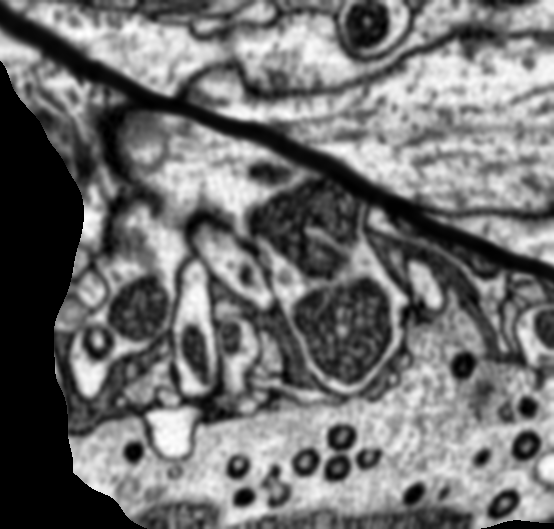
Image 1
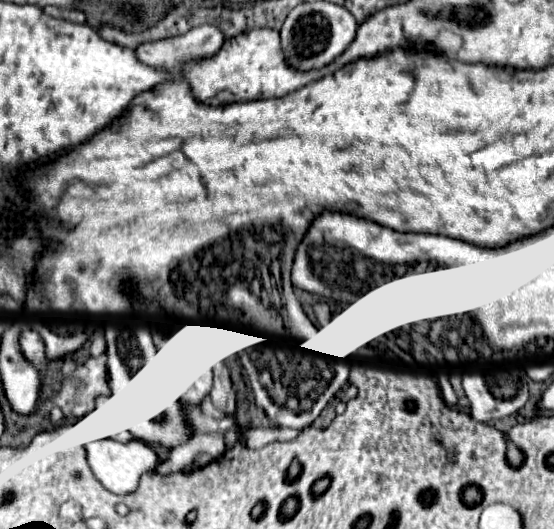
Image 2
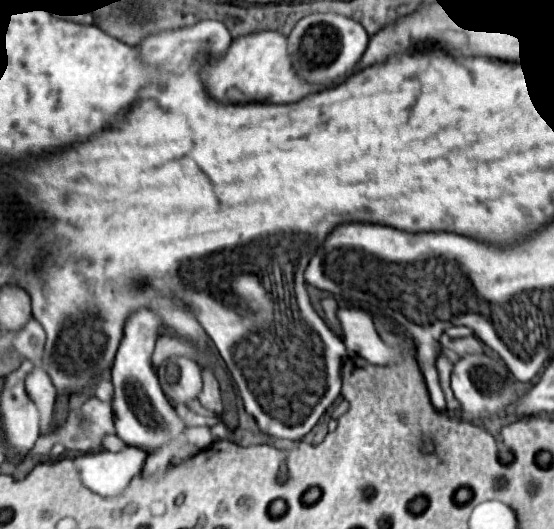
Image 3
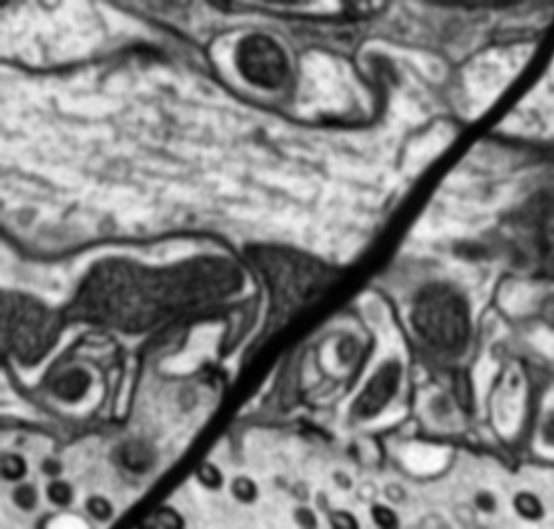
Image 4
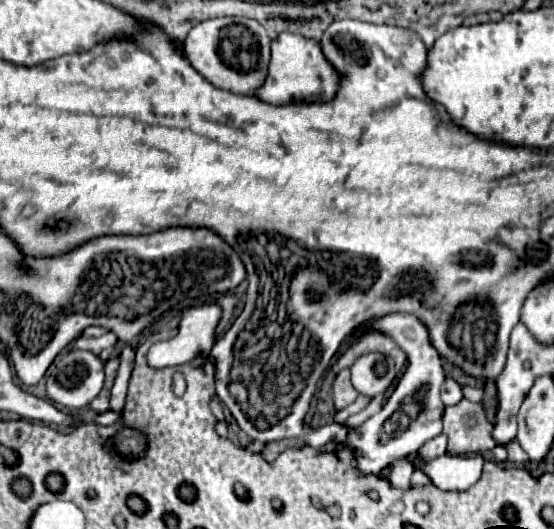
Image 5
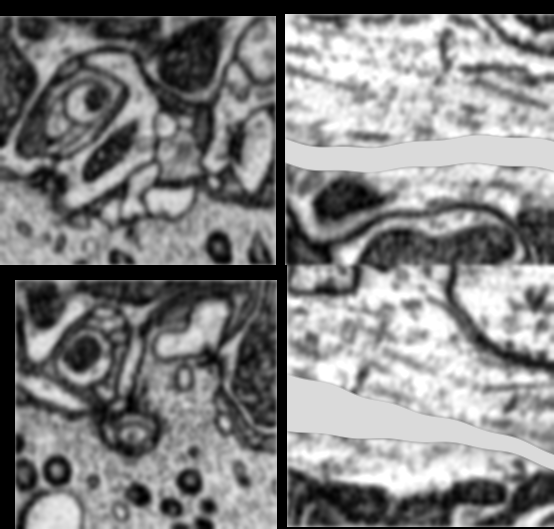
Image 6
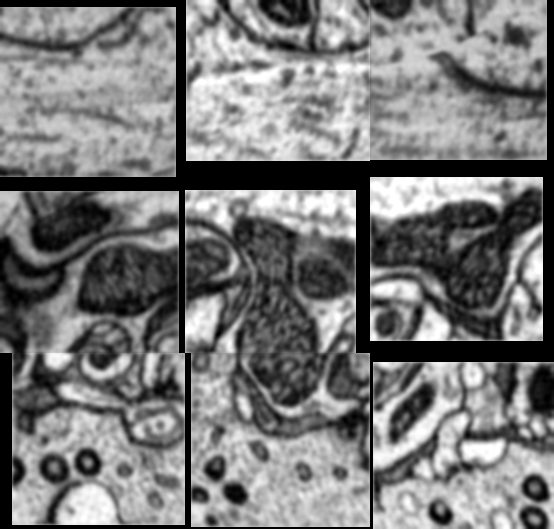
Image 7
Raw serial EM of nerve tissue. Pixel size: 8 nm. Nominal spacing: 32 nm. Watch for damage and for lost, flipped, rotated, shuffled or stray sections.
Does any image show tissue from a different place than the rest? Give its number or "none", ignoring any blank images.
none

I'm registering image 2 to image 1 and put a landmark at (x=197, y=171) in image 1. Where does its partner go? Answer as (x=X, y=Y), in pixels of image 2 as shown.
(x=124, y=223)

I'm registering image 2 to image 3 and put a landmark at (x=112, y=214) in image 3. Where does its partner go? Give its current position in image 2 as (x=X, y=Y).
(x=103, y=213)

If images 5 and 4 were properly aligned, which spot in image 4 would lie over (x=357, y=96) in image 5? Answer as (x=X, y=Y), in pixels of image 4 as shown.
(x=393, y=117)

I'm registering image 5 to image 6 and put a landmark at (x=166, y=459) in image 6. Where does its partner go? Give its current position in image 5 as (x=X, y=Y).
(x=164, y=469)

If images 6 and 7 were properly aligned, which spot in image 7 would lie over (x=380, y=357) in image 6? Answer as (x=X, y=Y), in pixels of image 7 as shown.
(x=369, y=118)

